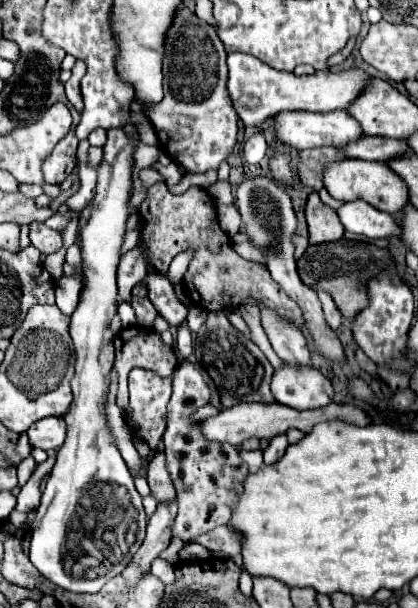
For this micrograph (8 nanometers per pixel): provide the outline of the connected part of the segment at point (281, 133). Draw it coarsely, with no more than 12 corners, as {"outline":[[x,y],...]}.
{"outline":[[343,109],[281,111],[275,135],[293,149],[363,135]]}

